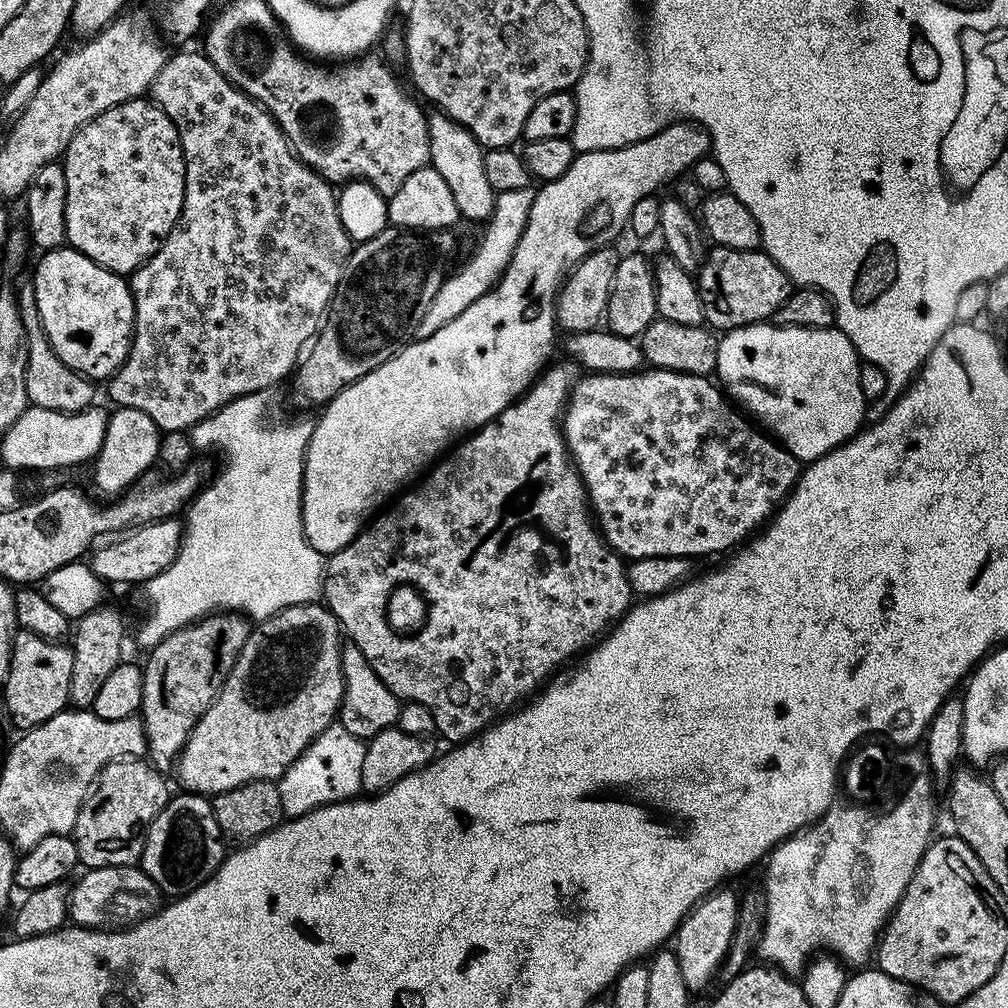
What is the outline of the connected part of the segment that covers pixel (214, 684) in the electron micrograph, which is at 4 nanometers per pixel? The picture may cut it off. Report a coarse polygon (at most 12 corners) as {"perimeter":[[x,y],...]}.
{"perimeter":[[205,616],[149,649],[147,759],[173,771],[252,626]]}

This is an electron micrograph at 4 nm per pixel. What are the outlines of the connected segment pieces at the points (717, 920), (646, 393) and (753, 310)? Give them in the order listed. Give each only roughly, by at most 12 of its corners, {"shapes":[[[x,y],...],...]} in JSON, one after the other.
{"shapes":[[[717,889],[685,916],[672,949],[692,994],[719,973],[740,901]],[[581,375],[562,435],[608,547],[727,553],[801,461],[706,376]],[[761,249],[707,251],[696,281],[718,332],[767,321],[794,290]]]}

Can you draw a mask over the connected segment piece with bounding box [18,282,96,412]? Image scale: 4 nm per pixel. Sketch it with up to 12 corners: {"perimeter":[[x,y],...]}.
{"perimeter":[[31,283],[18,299],[30,346],[29,405],[93,407],[93,381],[48,344]]}

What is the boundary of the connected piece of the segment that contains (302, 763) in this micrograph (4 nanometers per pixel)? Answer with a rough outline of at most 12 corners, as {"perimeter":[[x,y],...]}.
{"perimeter":[[333,722],[279,778],[285,817],[353,799],[365,741]]}

